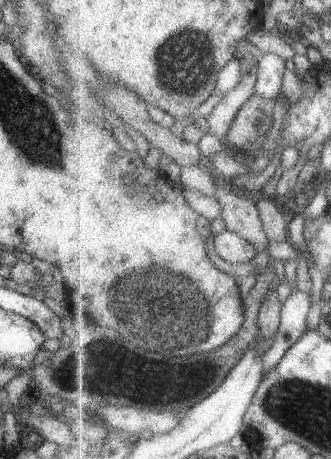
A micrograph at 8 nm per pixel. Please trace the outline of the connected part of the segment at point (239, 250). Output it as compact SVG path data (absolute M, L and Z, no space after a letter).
M224 230L215 237L217 253L227 262L234 265L250 263L256 259L258 249L238 232Z

